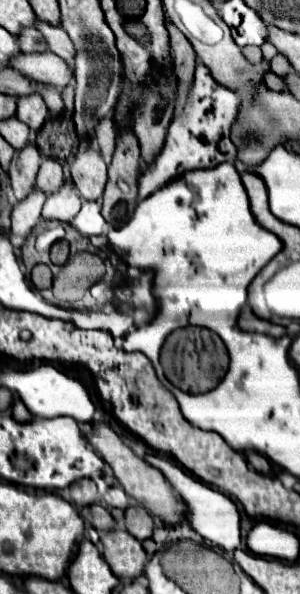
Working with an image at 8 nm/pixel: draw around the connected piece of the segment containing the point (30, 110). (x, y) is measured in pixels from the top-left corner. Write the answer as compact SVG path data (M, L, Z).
M34 94L32 98L18 98L18 112L16 112L16 116L18 116L18 120L28 124L36 132L50 118L48 108L46 108L44 100L38 94Z

